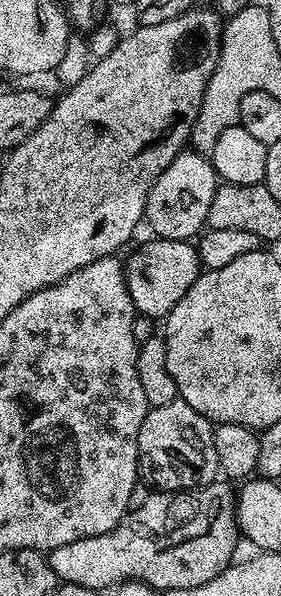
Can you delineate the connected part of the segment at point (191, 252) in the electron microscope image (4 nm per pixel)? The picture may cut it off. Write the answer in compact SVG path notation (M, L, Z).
M152 237L151 242L139 246L131 254L131 259L126 259L125 273L127 275L127 291L135 305L136 314L144 314L156 320L166 319L167 313L193 288L193 284L201 273L198 249L187 240L169 240L168 238Z

